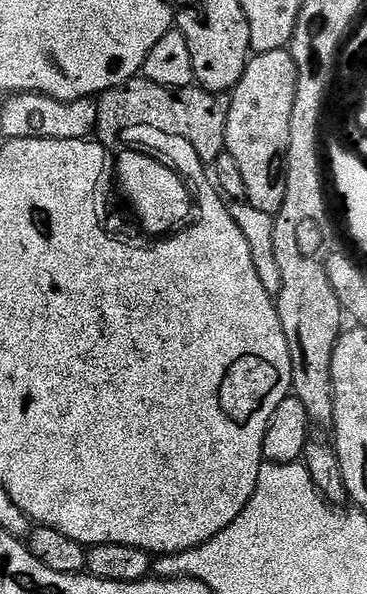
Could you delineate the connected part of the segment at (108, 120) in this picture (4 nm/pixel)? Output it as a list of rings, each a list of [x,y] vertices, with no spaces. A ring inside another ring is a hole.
[[[195,84],[180,88],[178,98],[182,98],[182,106],[98,106],[97,141],[110,148],[110,138],[114,138],[122,126],[134,126],[134,122],[150,122],[153,126],[162,126],[162,130],[170,130],[170,134],[184,136],[184,140],[196,148],[196,156],[200,156],[202,163],[213,164],[226,148],[229,97],[226,94],[212,94]],[[186,94],[190,94],[190,102],[186,102]]]

